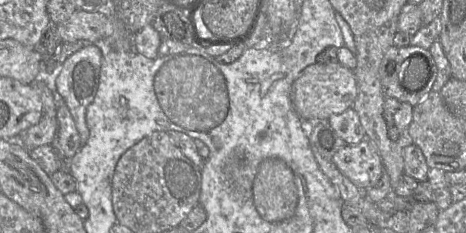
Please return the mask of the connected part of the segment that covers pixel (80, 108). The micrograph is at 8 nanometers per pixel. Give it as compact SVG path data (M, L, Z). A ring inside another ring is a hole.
M89 44L66 59L55 79L55 86L60 97L59 100L64 101L69 108L79 132L82 145L89 138L86 111L94 100L98 90L102 58L101 48L95 44Z

